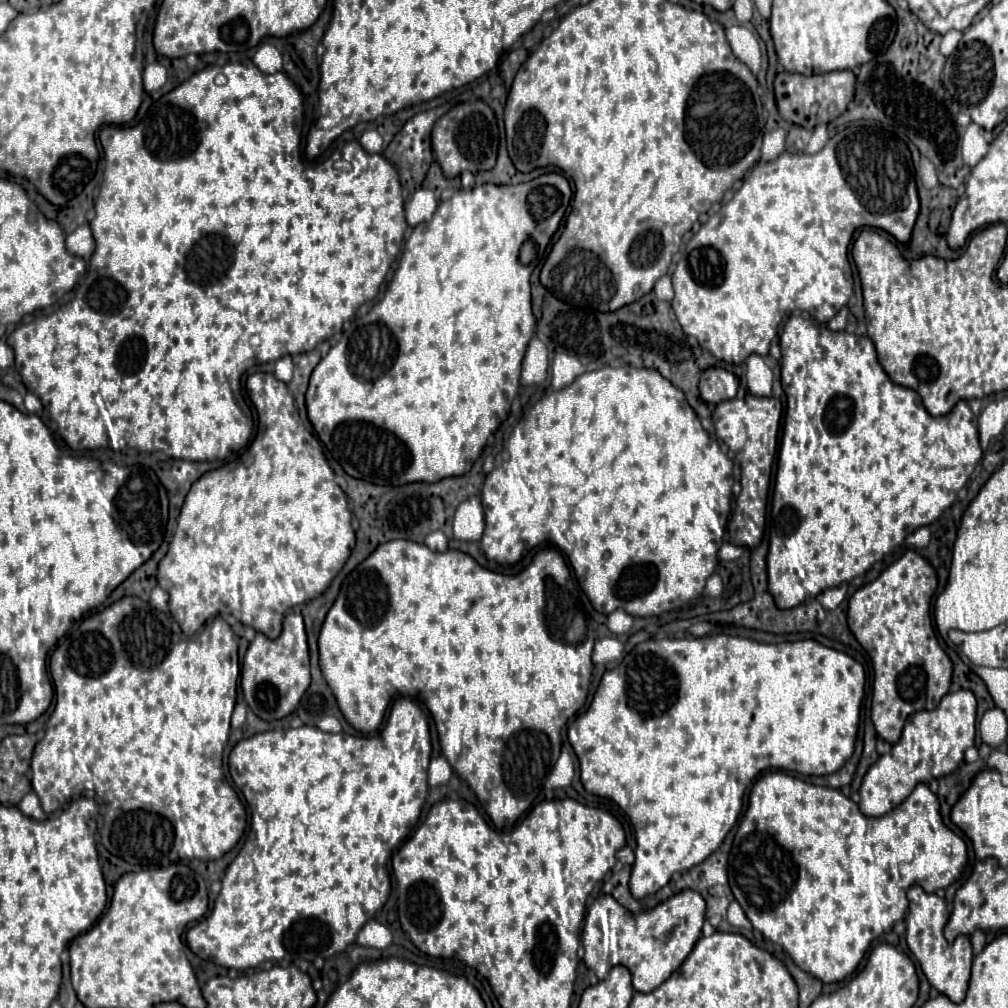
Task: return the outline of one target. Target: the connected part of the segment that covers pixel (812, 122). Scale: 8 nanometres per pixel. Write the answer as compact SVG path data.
M782 71L774 79L774 95L776 95L776 105L778 113L782 119L800 125L804 129L814 129L820 123L830 123L836 119L840 113L846 111L848 103L854 97L854 73L852 71L832 71L832 73L822 73L822 75L800 75L800 73L788 73Z

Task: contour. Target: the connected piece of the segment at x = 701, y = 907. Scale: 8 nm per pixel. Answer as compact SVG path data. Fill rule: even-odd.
M684 889L654 909L634 915L624 909L612 895L598 895L586 909L582 947L584 963L598 979L607 977L614 965L624 965L632 973L632 985L640 993L650 993L662 985L688 957L702 935L706 903L700 893Z

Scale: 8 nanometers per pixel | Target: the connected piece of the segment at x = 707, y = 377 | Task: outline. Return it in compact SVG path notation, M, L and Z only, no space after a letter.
M710 367L700 377L700 395L706 403L720 403L736 397L738 379L732 371Z

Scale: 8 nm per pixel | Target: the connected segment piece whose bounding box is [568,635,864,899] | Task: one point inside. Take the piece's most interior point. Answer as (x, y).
(675, 734)

